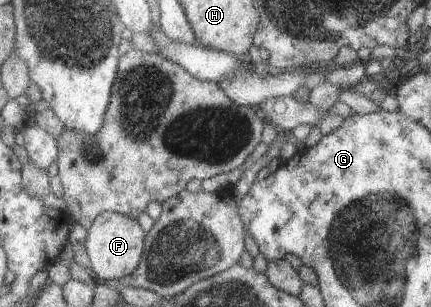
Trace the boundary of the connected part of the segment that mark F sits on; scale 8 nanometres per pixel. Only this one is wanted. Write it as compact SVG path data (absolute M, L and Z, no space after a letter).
M103 212L89 228L85 248L97 281L115 281L128 277L140 266L147 232L137 219L119 212Z

